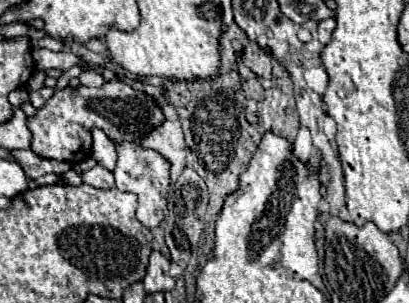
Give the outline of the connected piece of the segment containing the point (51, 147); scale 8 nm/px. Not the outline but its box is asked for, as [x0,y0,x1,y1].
[28,79,164,165]

